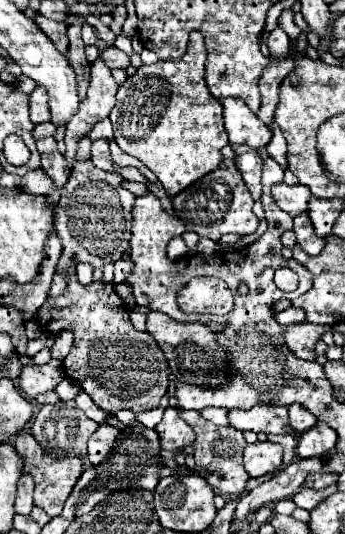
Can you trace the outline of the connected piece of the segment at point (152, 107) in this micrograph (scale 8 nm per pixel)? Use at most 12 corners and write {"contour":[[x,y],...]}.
{"contour":[[204,36],[142,66],[110,112],[116,144],[176,196],[228,134]]}

